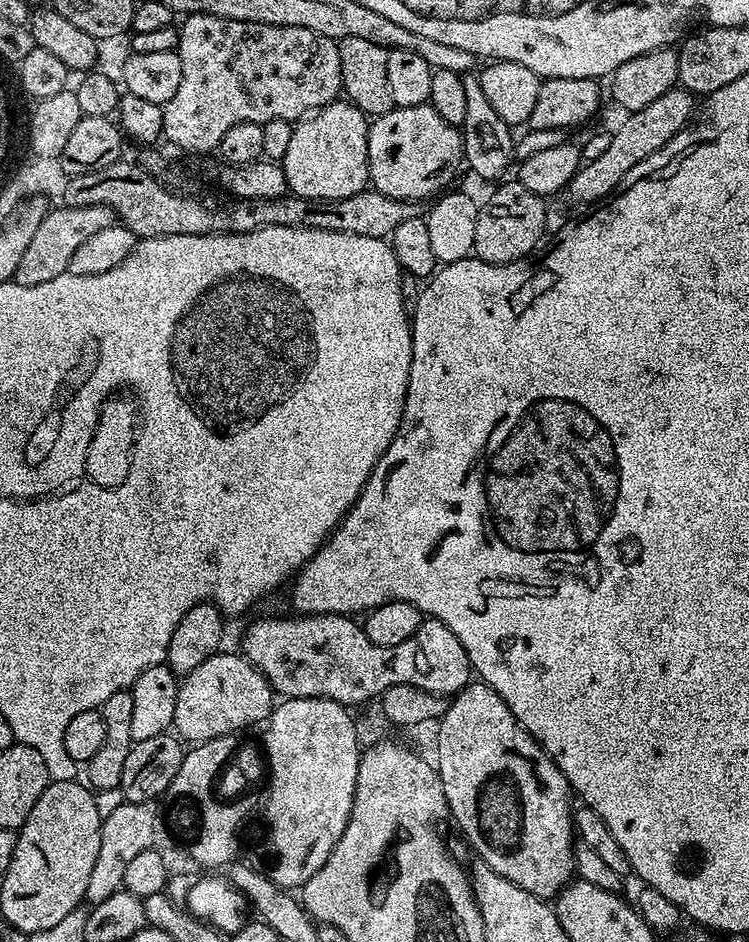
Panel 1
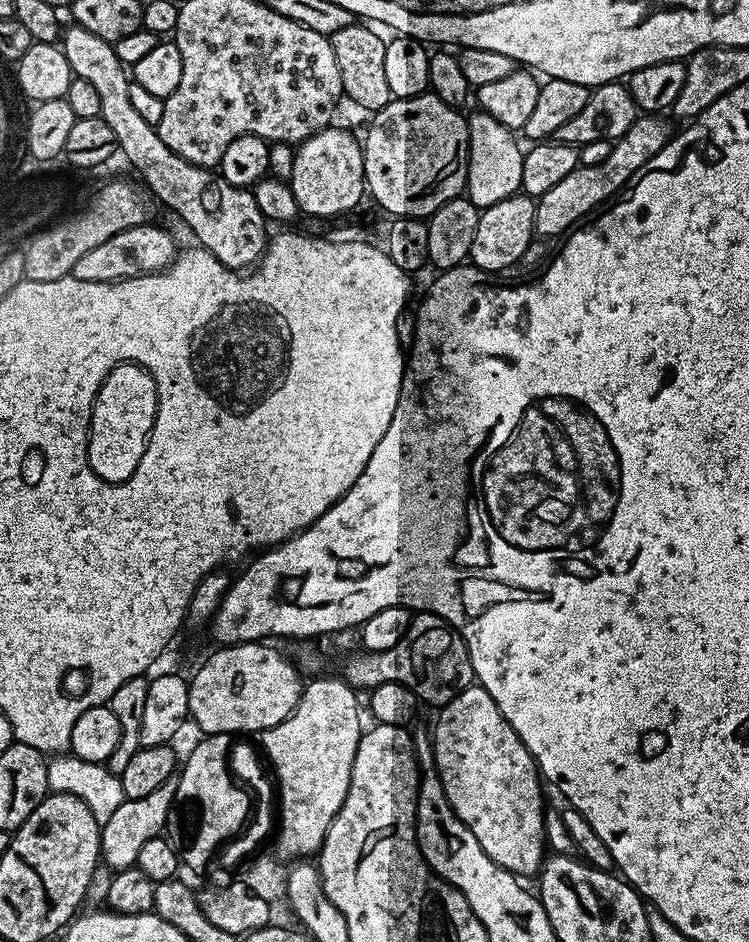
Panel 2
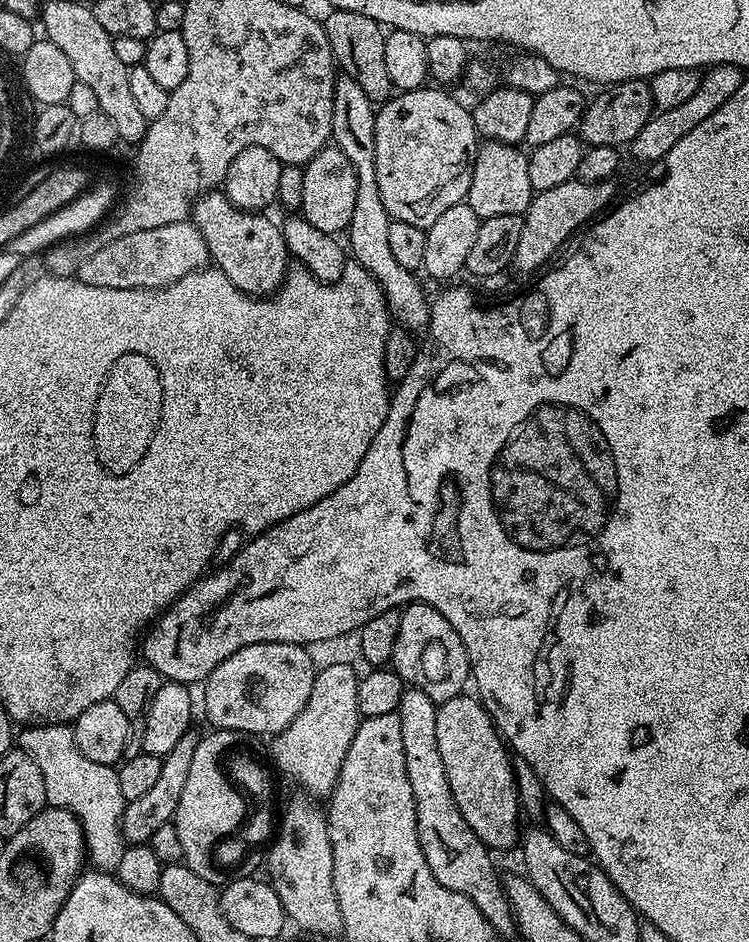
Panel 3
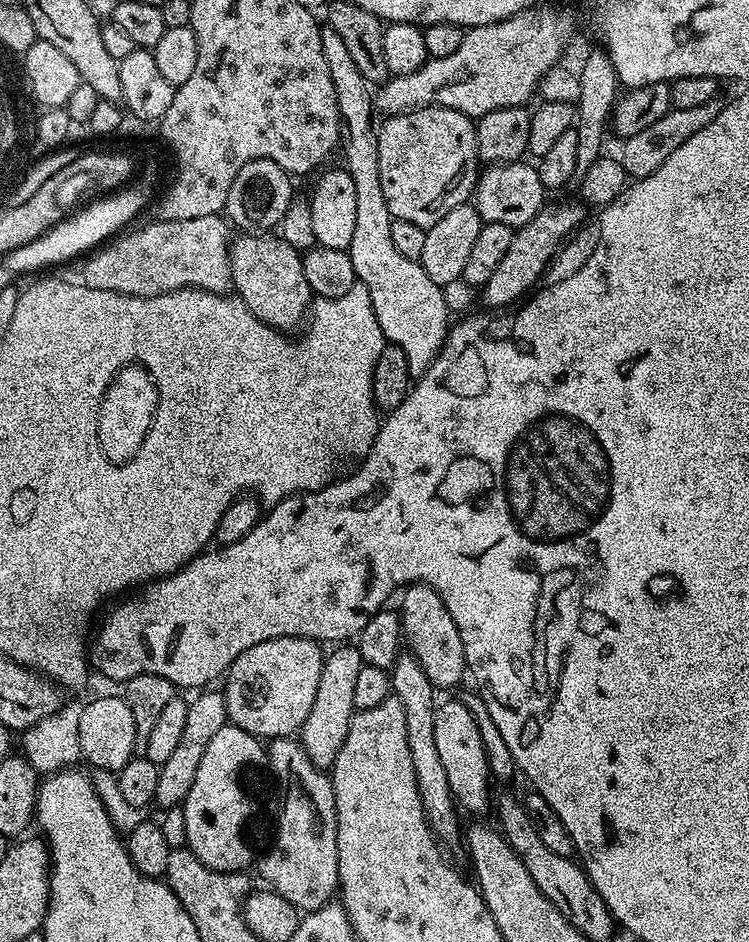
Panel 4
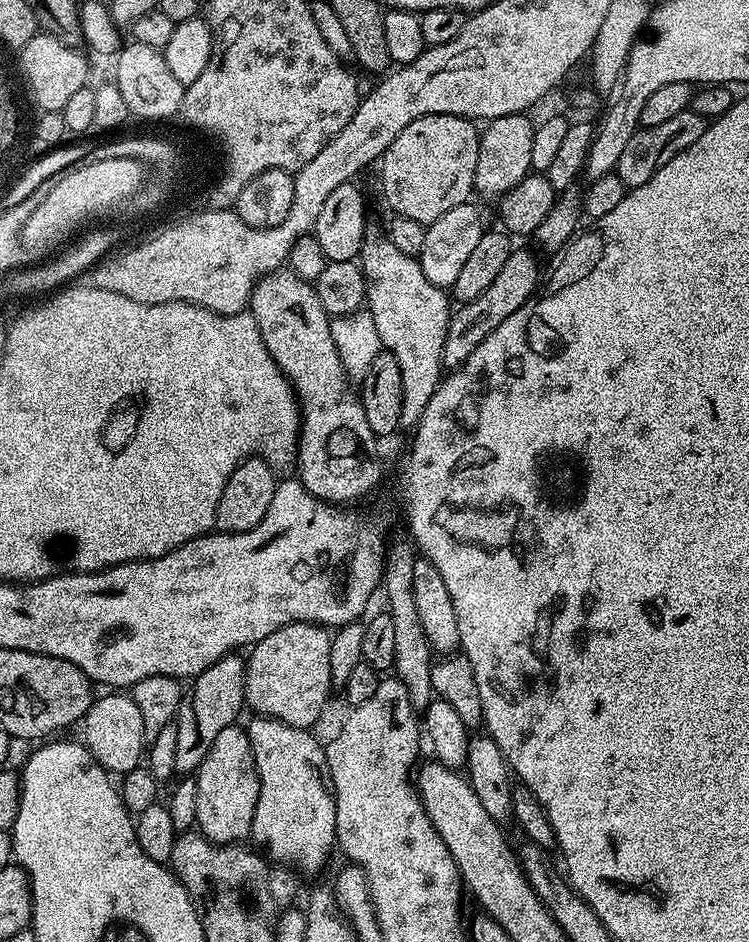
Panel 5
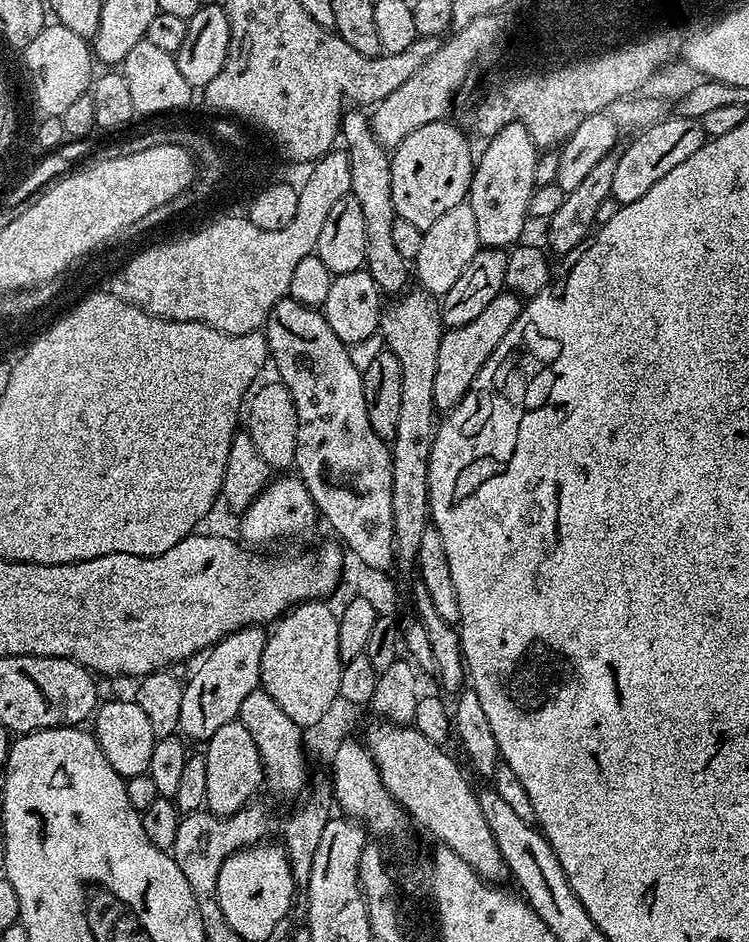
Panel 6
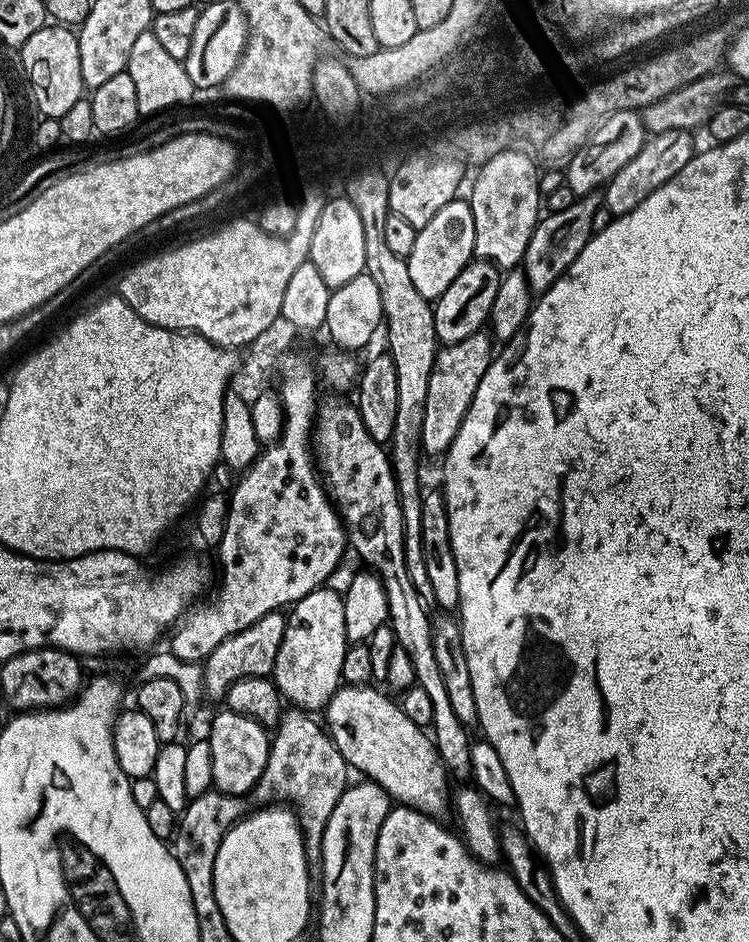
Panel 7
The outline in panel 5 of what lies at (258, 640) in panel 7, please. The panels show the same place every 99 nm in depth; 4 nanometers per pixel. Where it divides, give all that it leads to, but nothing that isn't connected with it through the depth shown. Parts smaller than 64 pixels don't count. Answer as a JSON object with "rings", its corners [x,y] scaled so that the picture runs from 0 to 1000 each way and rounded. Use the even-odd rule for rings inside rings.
{"rings":[[[320,694],[298,696],[291,703],[282,705],[268,718],[255,723],[256,731],[250,731],[248,742],[235,757],[234,771],[238,775],[238,793],[232,799],[236,821],[256,822],[270,813],[275,800],[280,800],[280,792],[286,792],[286,783],[296,779],[296,775],[311,772],[320,760],[320,751],[327,751],[326,741],[326,706],[327,697]]]}

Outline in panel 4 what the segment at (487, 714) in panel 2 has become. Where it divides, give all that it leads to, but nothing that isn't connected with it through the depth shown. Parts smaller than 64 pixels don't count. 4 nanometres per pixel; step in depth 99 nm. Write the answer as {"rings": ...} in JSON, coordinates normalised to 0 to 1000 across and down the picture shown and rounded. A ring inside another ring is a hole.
{"rings":[[[613,742],[583,746],[579,758],[579,788],[585,791],[585,801],[590,814],[595,816],[595,830],[601,830],[603,846],[615,859],[625,862],[653,861],[652,830],[654,821],[649,800],[644,796],[644,779],[638,779],[638,766],[633,766],[633,758],[622,754]]]}

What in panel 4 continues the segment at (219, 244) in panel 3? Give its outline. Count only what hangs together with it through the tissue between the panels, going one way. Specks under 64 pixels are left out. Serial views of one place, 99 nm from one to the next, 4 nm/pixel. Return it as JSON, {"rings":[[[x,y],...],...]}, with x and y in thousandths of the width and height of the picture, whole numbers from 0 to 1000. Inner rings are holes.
{"rings":[[[320,248],[316,252],[304,264],[314,313],[355,346],[381,355],[389,354],[389,348],[399,349],[419,317],[405,286],[403,269],[372,248]]]}

